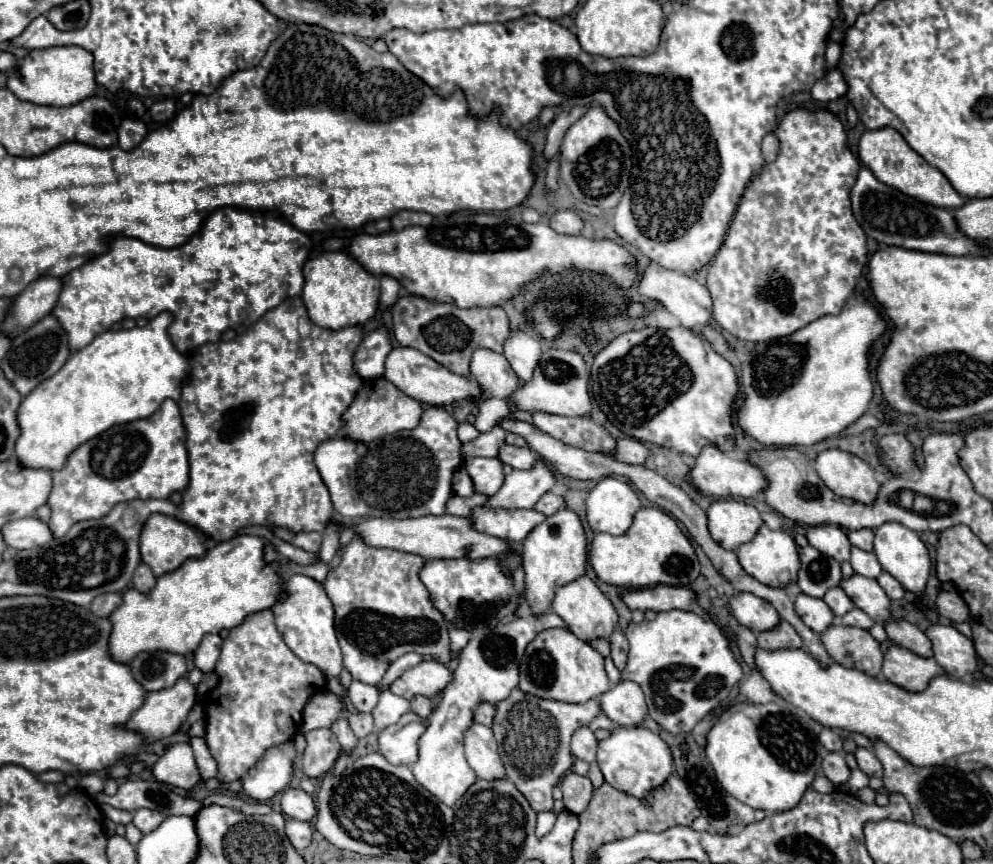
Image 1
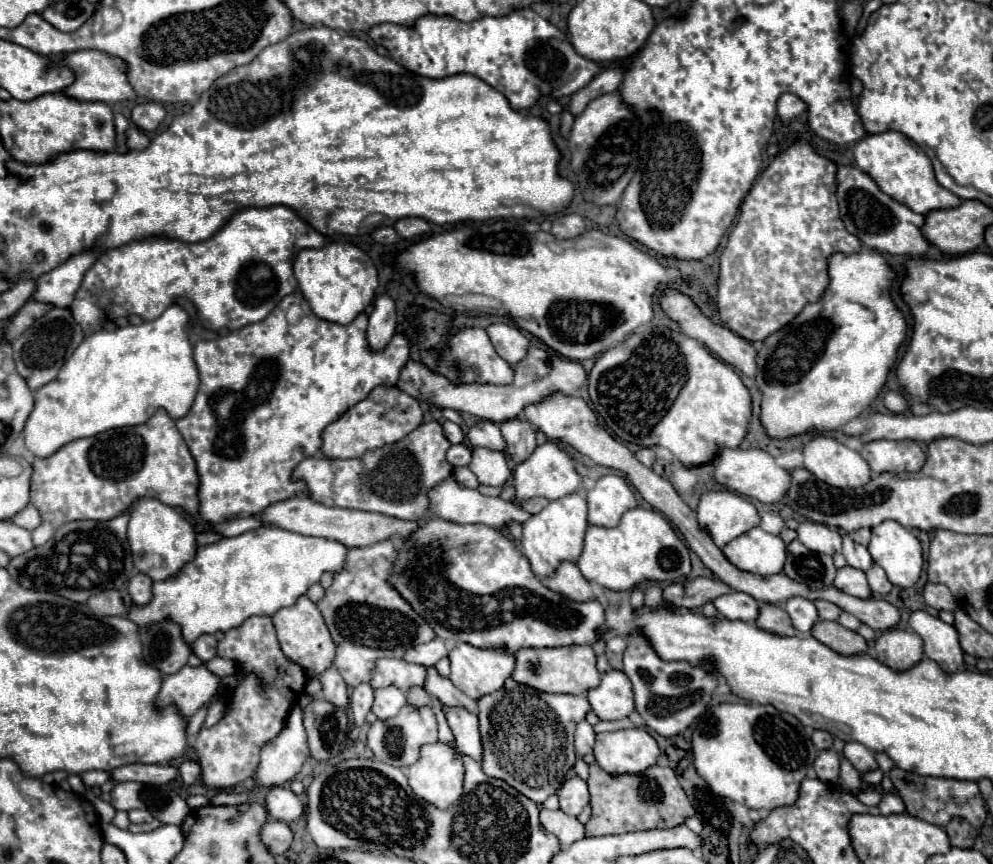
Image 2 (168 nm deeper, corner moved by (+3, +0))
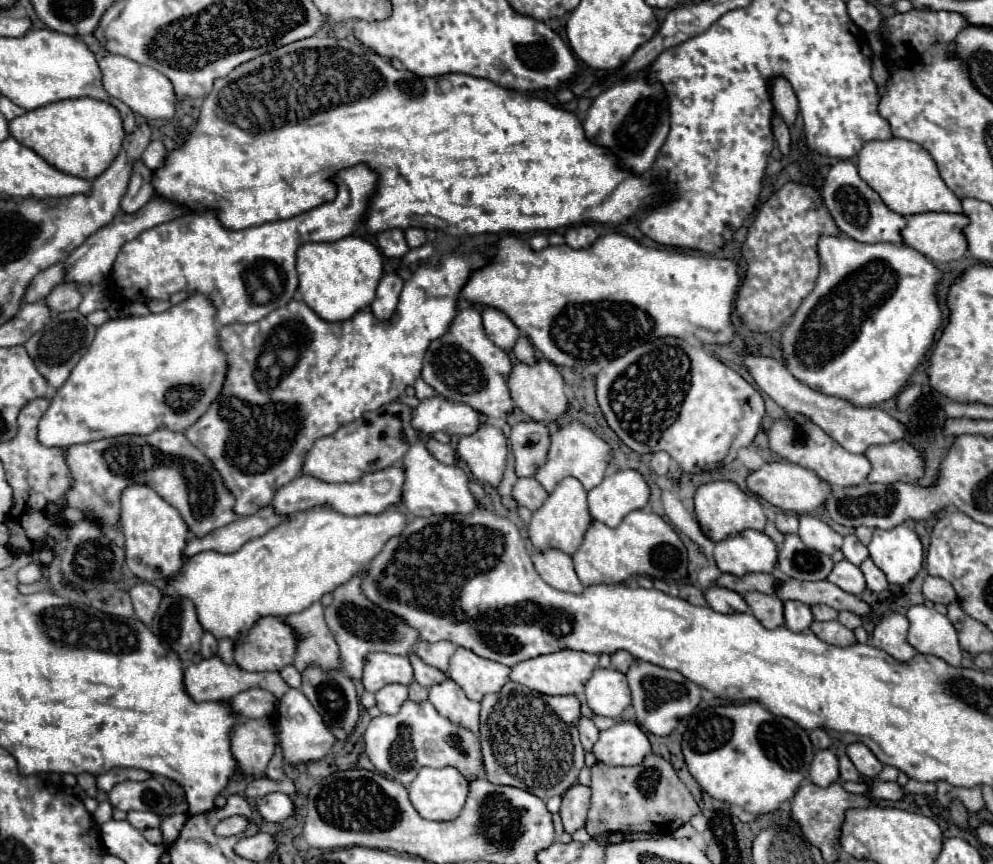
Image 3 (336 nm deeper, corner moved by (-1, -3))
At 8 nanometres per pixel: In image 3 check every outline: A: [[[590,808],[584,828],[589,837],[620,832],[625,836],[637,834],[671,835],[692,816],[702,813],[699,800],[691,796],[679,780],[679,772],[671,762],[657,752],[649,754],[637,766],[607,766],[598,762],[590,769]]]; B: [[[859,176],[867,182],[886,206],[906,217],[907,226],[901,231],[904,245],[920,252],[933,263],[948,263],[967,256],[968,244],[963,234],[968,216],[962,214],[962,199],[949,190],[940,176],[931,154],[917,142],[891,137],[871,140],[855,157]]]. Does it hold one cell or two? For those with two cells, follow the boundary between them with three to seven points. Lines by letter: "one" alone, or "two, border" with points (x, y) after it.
A: one
B: two, border (961, 213), (925, 211), (906, 217)

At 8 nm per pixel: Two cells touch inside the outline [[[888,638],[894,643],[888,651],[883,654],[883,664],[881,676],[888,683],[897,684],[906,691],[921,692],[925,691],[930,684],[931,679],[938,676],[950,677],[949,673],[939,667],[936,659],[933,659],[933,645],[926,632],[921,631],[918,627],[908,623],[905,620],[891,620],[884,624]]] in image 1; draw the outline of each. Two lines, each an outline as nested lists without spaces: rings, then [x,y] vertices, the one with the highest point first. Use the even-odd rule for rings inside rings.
[[[891,620],[884,624],[888,638],[894,644],[900,645],[914,652],[914,654],[925,659],[933,658],[933,645],[930,638],[927,637],[926,632],[921,631],[918,627],[908,623],[905,620]]]
[[[897,644],[883,654],[881,676],[888,683],[897,684],[910,692],[925,691],[934,677],[950,677],[943,667],[939,667],[936,659],[925,659]]]

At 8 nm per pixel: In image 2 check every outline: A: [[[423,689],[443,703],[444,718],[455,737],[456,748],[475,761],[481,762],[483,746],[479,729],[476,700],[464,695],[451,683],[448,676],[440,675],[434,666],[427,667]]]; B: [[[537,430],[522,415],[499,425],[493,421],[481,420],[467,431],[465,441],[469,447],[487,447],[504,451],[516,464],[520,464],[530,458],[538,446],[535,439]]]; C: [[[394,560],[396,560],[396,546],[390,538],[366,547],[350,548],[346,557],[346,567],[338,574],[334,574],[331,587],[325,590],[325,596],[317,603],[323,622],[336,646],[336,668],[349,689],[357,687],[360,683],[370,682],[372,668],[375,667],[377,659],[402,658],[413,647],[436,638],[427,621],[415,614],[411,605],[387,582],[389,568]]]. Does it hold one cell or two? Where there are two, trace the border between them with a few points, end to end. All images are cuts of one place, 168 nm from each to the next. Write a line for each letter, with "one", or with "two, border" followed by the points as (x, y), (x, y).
A: two, border (444, 706), (464, 706), (476, 714)
B: two, border (499, 425), (503, 440), (507, 454)
C: one

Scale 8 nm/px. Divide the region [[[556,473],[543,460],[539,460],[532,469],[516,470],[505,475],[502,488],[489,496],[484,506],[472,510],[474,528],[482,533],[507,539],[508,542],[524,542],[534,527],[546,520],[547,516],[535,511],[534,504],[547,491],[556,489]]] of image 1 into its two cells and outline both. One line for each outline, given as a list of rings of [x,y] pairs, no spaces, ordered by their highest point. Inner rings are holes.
[[[539,460],[532,469],[516,470],[509,475],[505,475],[502,488],[496,494],[489,496],[484,506],[499,510],[510,509],[532,509],[538,499],[547,491],[556,489],[556,473],[543,460]]]
[[[481,506],[472,510],[474,528],[482,533],[507,539],[508,542],[524,542],[534,527],[547,518],[535,509],[499,510]]]

